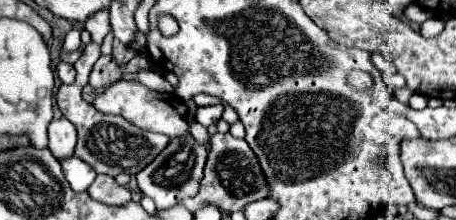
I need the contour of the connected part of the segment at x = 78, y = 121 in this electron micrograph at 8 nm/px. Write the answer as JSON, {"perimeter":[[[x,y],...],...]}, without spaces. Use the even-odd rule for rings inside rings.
{"perimeter":[[[96,43],[86,45],[84,55],[74,63],[74,67],[78,71],[76,81],[72,85],[60,85],[60,89],[56,93],[56,103],[58,103],[60,111],[64,113],[64,117],[68,121],[72,121],[78,129],[78,143],[74,149],[76,157],[86,161],[96,173],[106,173],[112,177],[116,177],[120,173],[136,175],[140,169],[144,169],[144,165],[148,165],[152,159],[156,159],[158,153],[164,151],[164,145],[168,145],[170,137],[164,137],[164,135],[158,135],[152,131],[144,131],[144,129],[132,125],[130,121],[124,121],[124,117],[120,117],[120,115],[100,113],[98,109],[94,109],[90,103],[86,103],[82,99],[80,91],[88,84],[92,65],[96,63],[98,57],[100,57],[100,47]]]}

